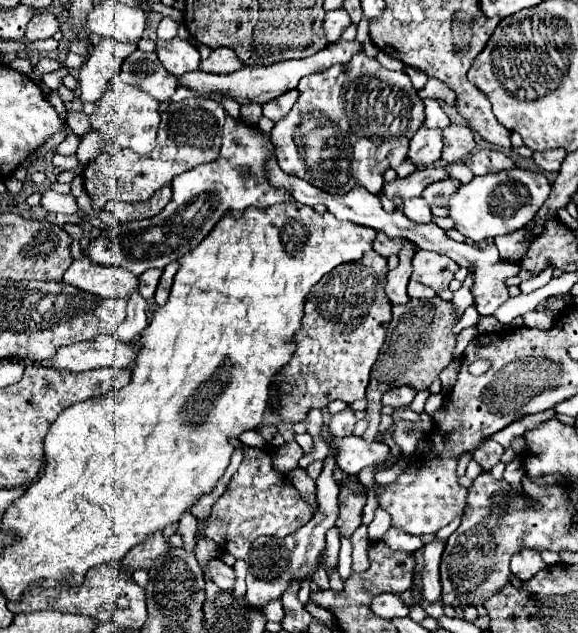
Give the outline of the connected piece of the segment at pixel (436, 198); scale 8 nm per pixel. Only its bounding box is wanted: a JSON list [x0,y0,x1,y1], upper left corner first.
[423,179,461,217]

